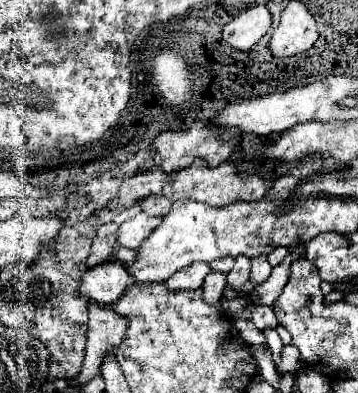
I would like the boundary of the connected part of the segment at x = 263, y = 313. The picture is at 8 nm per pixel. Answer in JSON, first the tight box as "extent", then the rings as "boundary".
{"extent":[252,306,278,329],"boundary":[[[255,306],[252,311],[252,322],[256,318],[257,327],[265,327],[275,329],[278,326],[278,321],[274,311],[270,306]]]}

